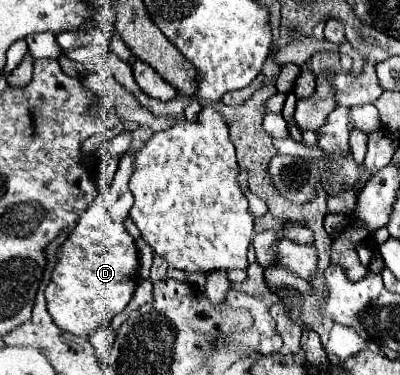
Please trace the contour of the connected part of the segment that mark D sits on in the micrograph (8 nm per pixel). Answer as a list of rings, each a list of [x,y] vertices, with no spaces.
[[[125,153],[119,159],[119,169],[111,189],[95,197],[61,247],[51,283],[45,289],[45,297],[53,321],[59,323],[63,331],[73,335],[93,335],[107,319],[113,319],[119,311],[123,311],[133,297],[139,283],[139,261],[133,237],[123,227],[123,221],[133,207],[133,195],[129,189],[133,171],[133,155]]]

